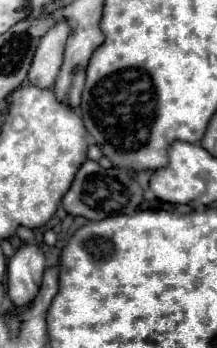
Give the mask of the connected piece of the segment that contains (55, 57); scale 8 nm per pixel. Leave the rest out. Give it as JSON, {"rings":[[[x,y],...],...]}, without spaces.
{"rings":[[[68,20],[56,22],[42,38],[40,44],[36,46],[30,70],[28,70],[28,82],[40,86],[40,88],[50,88],[54,86],[56,74],[60,72],[62,64],[62,54],[64,54],[64,44],[70,34],[70,24]]]}

